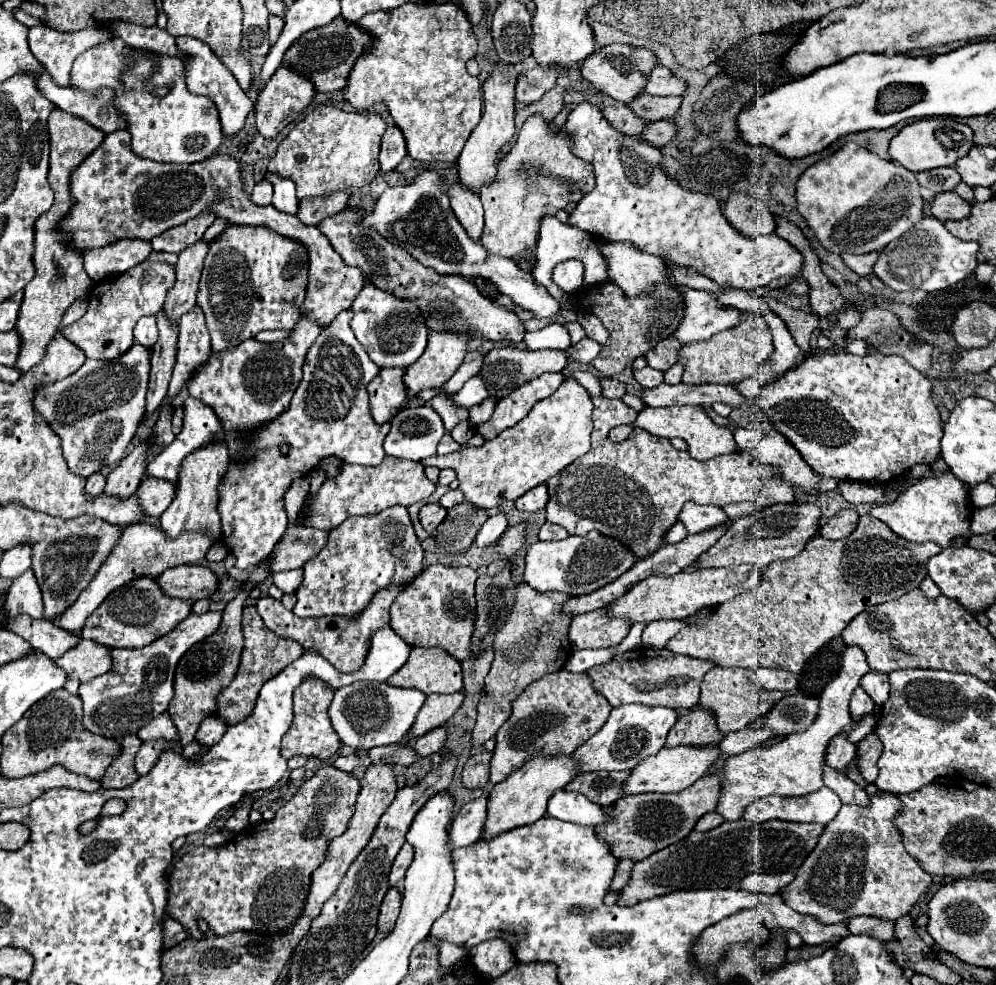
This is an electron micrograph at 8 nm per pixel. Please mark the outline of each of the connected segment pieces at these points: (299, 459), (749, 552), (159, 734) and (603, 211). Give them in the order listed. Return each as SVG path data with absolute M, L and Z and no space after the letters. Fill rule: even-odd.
M352 308L342 310L330 326L322 330L318 340L310 346L304 362L304 378L300 386L294 392L292 404L288 412L282 412L274 420L260 424L254 430L244 432L240 440L246 444L248 456L246 458L232 458L226 466L226 472L222 476L222 482L218 486L220 496L220 516L222 516L222 530L224 530L224 544L230 548L230 552L236 556L238 568L256 566L262 558L266 558L268 552L272 552L274 544L282 538L288 518L284 512L282 496L292 484L294 478L308 476L310 470L316 466L320 458L338 454L348 464L364 464L364 466L378 466L384 460L384 448L382 442L390 430L390 424L378 426L372 418L370 404L368 404L368 382L380 372L380 368L368 358L366 350L356 340L350 320L354 312Z
M812 502L802 504L774 504L756 514L736 520L724 536L700 558L698 566L704 568L720 568L720 566L734 566L734 564L752 564L756 568L766 568L774 560L788 560L800 554L806 544L818 536L820 532L820 508Z
M168 712L160 714L156 720L152 720L148 726L140 728L138 732L140 740L158 740L158 738L166 738L166 740L178 740L178 732L168 716Z
M580 102L568 116L566 126L568 134L574 140L574 152L576 156L588 160L594 166L596 172L596 190L586 194L574 212L570 214L570 224L582 228L584 232L596 236L598 240L606 242L630 242L636 250L656 254L656 256L668 256L672 262L680 266L696 268L700 274L708 276L710 280L718 284L728 284L732 288L744 288L744 290L756 290L762 286L768 286L772 280L784 278L784 276L800 276L802 272L802 254L784 238L778 234L768 234L760 238L750 238L740 234L722 214L720 202L712 198L712 194L706 192L690 192L680 186L680 182L674 176L668 176L662 168L664 154L636 138L622 134L620 130L612 128L608 120L604 120L602 110L596 104Z

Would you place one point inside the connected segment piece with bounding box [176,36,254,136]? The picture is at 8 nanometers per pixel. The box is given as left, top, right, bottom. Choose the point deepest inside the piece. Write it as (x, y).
(207, 76)

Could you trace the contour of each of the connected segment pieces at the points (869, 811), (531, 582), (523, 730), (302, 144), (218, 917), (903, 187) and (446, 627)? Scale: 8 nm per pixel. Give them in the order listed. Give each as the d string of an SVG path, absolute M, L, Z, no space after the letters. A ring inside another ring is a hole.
M878 790L876 794L870 794L870 806L842 806L838 816L824 828L816 848L798 868L796 878L786 888L782 888L780 894L784 902L800 914L818 918L822 924L846 922L860 914L886 918L886 920L896 920L908 914L910 908L922 896L922 892L930 888L932 876L926 870L922 870L920 864L904 850L902 832L898 826L894 826L900 806L902 802L898 794L882 792L882 790Z
M592 530L586 536L570 536L560 542L532 544L526 552L524 582L538 592L564 592L568 596L582 596L620 578L628 568L632 568L634 562L636 558L632 552L622 548L616 540Z
M562 668L536 680L512 704L510 718L496 734L496 750L490 762L490 782L498 784L506 780L506 776L524 766L532 756L556 752L572 754L590 736L594 736L600 726L604 726L610 712L612 706L600 692L596 692L588 674L574 674Z
M318 106L280 142L268 170L294 180L298 198L330 196L336 190L352 194L378 174L378 150L384 132L386 122L376 112L354 114L334 106Z
M332 764L324 765L298 788L294 798L286 802L274 814L272 820L250 824L248 828L234 834L226 844L218 848L198 846L194 852L180 858L170 872L172 888L166 908L168 914L174 920L180 920L180 924L188 926L192 938L202 938L198 930L198 920L204 920L216 936L224 936L236 930L254 930L254 932L272 934L292 926L292 920L296 918L296 914L300 914L304 896L308 894L310 874L324 860L328 840L340 836L354 814L358 790L360 790L360 782L352 773L338 770ZM170 898L174 898L174 904L184 906L194 916L194 920L188 920L188 912L184 912L184 908L172 908Z
M856 142L806 168L796 184L798 212L816 232L820 244L834 254L866 254L882 250L922 220L922 196L916 176L892 160L882 160Z
M432 564L400 592L390 608L392 630L408 644L422 648L442 648L456 660L470 656L470 636L476 614L474 582L478 574L472 568L452 568L444 564Z

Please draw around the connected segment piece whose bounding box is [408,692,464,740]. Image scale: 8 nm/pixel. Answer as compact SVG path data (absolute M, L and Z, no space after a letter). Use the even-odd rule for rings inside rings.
M458 692L452 696L444 696L444 694L428 696L418 712L414 726L408 732L408 740L416 740L428 734L430 730L444 726L454 716L454 712L460 708L462 700L464 700L464 692Z

